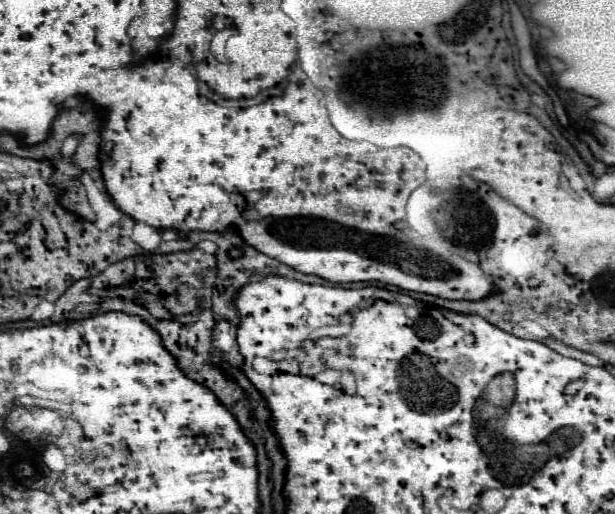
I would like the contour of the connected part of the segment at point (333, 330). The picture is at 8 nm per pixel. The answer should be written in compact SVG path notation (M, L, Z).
M345 315L345 317L341 319L341 323L339 323L339 325L325 325L325 327L317 327L317 329L313 329L313 331L309 333L308 338L314 341L325 336L344 336L351 331L351 325L353 325L353 317Z

